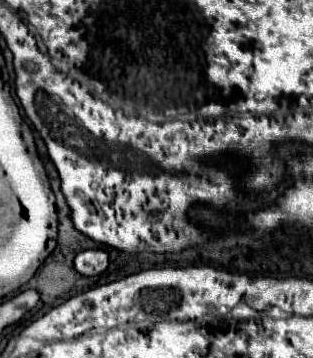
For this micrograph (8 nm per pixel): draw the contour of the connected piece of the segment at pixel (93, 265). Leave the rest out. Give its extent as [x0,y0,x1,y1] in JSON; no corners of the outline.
[75,249,109,275]

